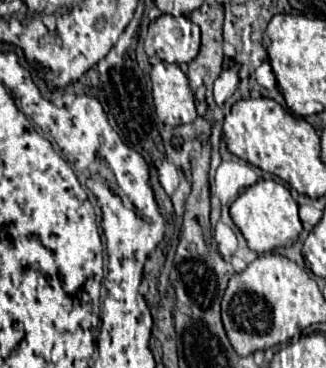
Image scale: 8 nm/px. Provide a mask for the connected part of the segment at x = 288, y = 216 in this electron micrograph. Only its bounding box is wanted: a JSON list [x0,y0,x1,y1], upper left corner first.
[231,179,303,255]

